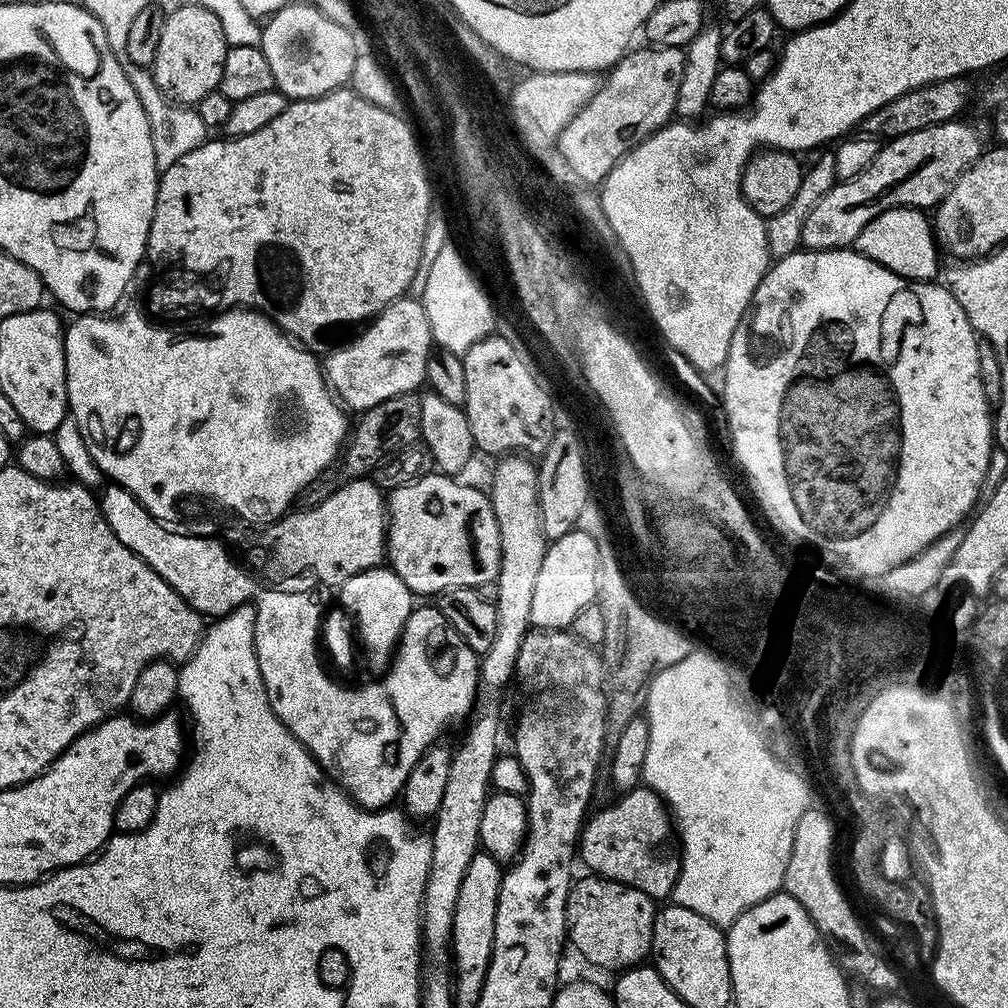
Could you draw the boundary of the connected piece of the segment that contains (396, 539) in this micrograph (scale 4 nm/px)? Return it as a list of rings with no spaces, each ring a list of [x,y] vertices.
[[[425,474],[406,486],[391,489],[386,496],[388,538],[386,564],[406,582],[417,597],[435,597],[455,588],[477,588],[491,584],[500,573],[500,535],[491,499],[483,491],[460,484],[451,475]]]

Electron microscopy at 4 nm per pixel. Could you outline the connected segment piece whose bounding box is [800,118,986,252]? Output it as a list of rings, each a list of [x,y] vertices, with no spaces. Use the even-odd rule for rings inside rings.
[[[964,118],[947,120],[938,126],[926,126],[926,130],[914,130],[914,134],[902,134],[887,141],[862,174],[834,183],[810,210],[802,226],[801,245],[813,252],[847,249],[855,245],[866,222],[874,222],[874,218],[886,210],[935,209],[956,179],[980,157],[985,148],[986,144],[980,141],[979,130],[967,124]]]

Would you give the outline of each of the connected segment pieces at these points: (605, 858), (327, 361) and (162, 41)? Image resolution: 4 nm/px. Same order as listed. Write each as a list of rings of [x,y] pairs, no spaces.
[[[647,786],[631,788],[615,798],[613,804],[587,817],[578,841],[579,859],[584,859],[589,873],[642,890],[657,902],[667,901],[680,873],[682,851],[668,805]]]
[[[419,299],[396,300],[365,328],[368,329],[361,336],[334,349],[322,360],[328,387],[345,409],[353,408],[356,414],[386,402],[386,398],[416,392],[419,384],[425,383],[426,362],[434,351],[431,324]]]
[[[188,2],[165,15],[162,38],[158,38],[158,54],[151,66],[156,85],[169,100],[181,106],[195,106],[206,94],[217,91],[222,78],[222,62],[229,50],[222,22],[210,10]]]

